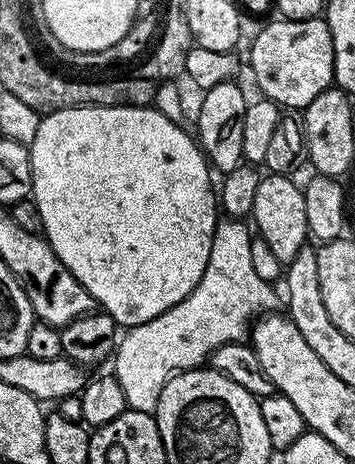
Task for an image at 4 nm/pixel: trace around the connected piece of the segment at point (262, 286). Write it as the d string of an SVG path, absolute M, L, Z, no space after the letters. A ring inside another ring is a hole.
M239 218L220 219L215 225L205 274L201 274L197 286L193 286L191 293L181 302L177 302L177 306L157 314L157 318L138 324L135 328L128 328L122 333L113 353L113 365L115 364L113 375L124 391L130 411L154 413L165 382L169 382L171 377L179 372L200 367L210 357L211 352L217 350L217 346L225 346L238 340L246 341L253 321L264 314L274 313L278 309L275 308L278 304L280 307L280 293L278 296L274 292L276 289L253 271L253 262L249 255L253 232L248 225L247 229L243 224L246 223Z

